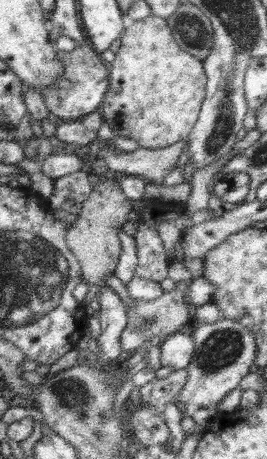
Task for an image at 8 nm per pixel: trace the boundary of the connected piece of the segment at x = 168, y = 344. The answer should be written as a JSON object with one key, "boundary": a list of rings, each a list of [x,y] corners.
{"boundary":[[[190,330],[176,332],[166,337],[162,340],[160,346],[162,366],[169,367],[172,371],[185,369],[195,353]]]}

